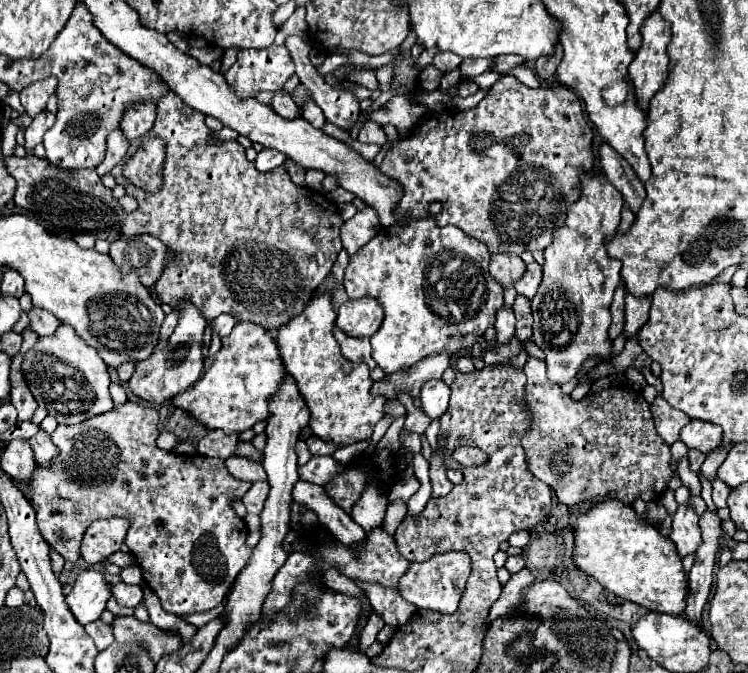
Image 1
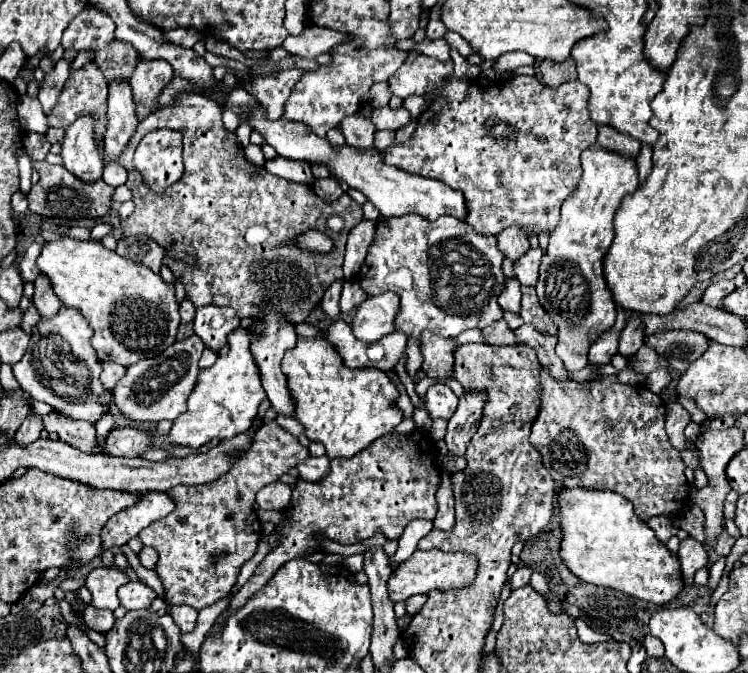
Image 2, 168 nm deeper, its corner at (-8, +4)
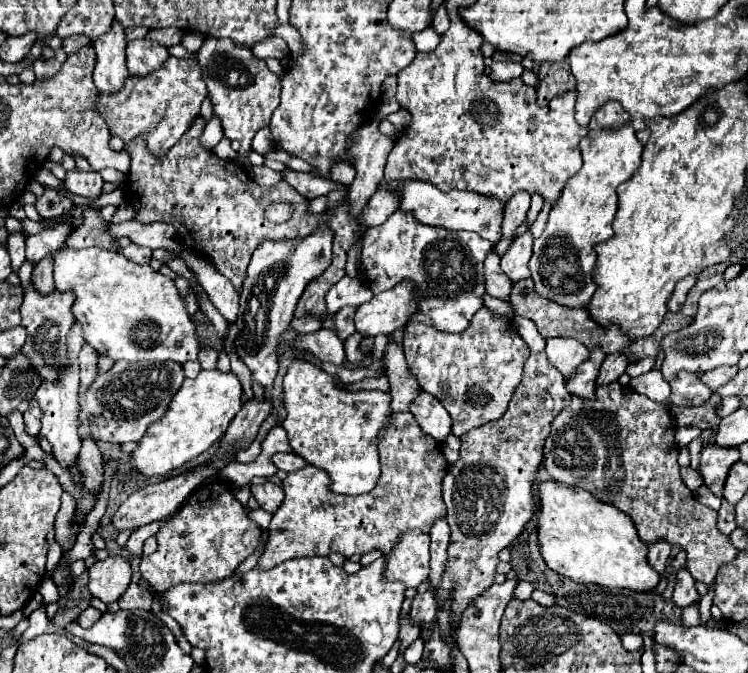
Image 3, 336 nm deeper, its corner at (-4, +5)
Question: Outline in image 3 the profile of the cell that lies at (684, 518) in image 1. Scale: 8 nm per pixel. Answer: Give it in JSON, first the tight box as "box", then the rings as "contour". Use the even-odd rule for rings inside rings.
{"box":[673,567,699,609],"contour":[[[683,567],[677,575],[677,581],[675,581],[675,591],[673,591],[673,603],[683,609],[683,607],[689,607],[689,605],[695,605],[699,601],[699,593],[695,589],[695,581],[689,573],[687,567]]]}

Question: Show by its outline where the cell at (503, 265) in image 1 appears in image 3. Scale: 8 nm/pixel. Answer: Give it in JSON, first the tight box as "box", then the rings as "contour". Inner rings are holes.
{"box":[503,191,531,237],"contour":[[[517,191],[507,207],[505,207],[505,217],[503,217],[503,237],[507,235],[515,235],[515,229],[525,221],[525,215],[529,211],[529,199],[531,195],[527,191]]]}

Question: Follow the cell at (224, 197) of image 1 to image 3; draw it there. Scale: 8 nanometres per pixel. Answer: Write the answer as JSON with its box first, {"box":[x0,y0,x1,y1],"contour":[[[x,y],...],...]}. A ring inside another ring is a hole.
{"box":[125,117,359,321],"contour":[[[197,117],[197,123],[193,123],[193,127],[181,137],[181,141],[173,149],[169,149],[169,153],[165,153],[163,157],[145,155],[145,143],[141,139],[127,145],[127,153],[131,155],[131,169],[125,181],[125,199],[137,211],[135,221],[171,223],[177,229],[179,237],[183,239],[185,247],[199,255],[209,257],[215,263],[217,271],[223,273],[237,291],[243,285],[249,257],[253,255],[255,247],[259,247],[267,239],[279,241],[279,239],[307,237],[317,225],[329,221],[335,233],[333,263],[317,281],[309,283],[309,287],[301,295],[301,301],[297,303],[297,315],[295,315],[295,317],[313,315],[319,321],[329,319],[325,307],[325,295],[345,275],[347,249],[359,237],[357,221],[349,215],[349,203],[345,201],[345,205],[341,205],[341,209],[337,209],[337,213],[333,215],[307,213],[309,201],[305,201],[305,197],[301,197],[291,185],[287,185],[287,181],[281,181],[281,185],[275,187],[261,187],[251,179],[251,175],[245,169],[237,169],[237,161],[219,159],[215,153],[203,149],[199,143],[203,127],[205,121]],[[277,201],[293,205],[293,217],[283,225],[265,221],[267,205]]]}

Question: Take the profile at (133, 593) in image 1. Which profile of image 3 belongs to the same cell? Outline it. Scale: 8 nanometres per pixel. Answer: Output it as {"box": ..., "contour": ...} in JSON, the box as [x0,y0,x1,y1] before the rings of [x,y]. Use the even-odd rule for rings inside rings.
{"box":[119,583,153,611],"contour":[[[131,583],[129,589],[119,597],[121,609],[131,609],[131,611],[133,609],[149,611],[151,603],[153,603],[153,595],[147,589],[143,589],[141,585],[137,585],[137,583]]]}

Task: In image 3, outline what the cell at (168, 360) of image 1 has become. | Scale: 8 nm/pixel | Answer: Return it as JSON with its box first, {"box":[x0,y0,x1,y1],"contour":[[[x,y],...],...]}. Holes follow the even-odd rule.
{"box":[79,361,183,443],"contour":[[[117,361],[111,371],[101,373],[93,385],[79,395],[79,439],[93,439],[93,441],[107,441],[107,443],[129,443],[139,441],[145,429],[165,413],[165,405],[169,405],[173,393],[183,383],[183,369],[175,361],[165,361],[157,365],[157,361]]]}

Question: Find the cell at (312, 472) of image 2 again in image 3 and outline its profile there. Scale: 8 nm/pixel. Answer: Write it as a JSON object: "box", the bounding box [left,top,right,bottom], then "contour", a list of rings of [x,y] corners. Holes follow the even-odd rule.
{"box":[271,453,307,473],"contour":[[[275,453],[275,455],[271,457],[271,461],[273,461],[273,465],[275,465],[277,469],[287,471],[287,473],[307,467],[305,461],[301,461],[301,457],[297,457],[295,453]]]}

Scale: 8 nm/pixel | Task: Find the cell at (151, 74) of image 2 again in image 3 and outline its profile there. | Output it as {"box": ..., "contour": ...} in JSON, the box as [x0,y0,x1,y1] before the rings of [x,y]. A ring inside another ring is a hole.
{"box":[127,39,169,75],"contour":[[[135,39],[127,45],[127,69],[131,75],[149,75],[169,57],[167,49],[157,41]]]}

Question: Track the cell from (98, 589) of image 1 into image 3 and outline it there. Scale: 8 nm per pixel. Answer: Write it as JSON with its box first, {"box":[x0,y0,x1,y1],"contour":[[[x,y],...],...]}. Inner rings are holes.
{"box":[89,557,131,603],"contour":[[[123,557],[95,561],[89,569],[89,591],[103,603],[117,601],[131,583],[131,565]]]}

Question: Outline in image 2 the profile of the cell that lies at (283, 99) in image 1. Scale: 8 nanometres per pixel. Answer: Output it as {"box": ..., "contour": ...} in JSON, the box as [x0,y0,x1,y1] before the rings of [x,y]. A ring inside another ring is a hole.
{"box":[245,68,305,120],"contour":[[[293,68],[277,74],[253,74],[251,86],[245,84],[245,88],[261,102],[261,106],[267,110],[269,120],[277,120],[285,112],[285,102],[293,92],[293,86],[297,80],[305,74],[305,70]]]}

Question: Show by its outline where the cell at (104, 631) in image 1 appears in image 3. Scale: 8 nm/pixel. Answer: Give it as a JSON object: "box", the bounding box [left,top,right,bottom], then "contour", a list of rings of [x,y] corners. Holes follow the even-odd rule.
{"box":[77,607,101,629],"contour":[[[87,607],[79,617],[77,617],[77,625],[81,625],[83,629],[89,629],[95,621],[99,621],[101,617],[101,611],[95,609],[95,607]]]}

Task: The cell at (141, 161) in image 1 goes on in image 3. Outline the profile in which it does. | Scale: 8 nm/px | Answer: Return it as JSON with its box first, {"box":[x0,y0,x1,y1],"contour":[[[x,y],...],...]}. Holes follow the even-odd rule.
{"box":[97,57,205,157],"contour":[[[169,57],[161,69],[145,77],[127,77],[125,85],[115,93],[97,93],[97,109],[105,119],[111,135],[131,143],[137,137],[145,139],[147,151],[155,157],[163,157],[193,125],[199,117],[201,103],[205,99],[205,83],[201,81],[201,69],[193,59]]]}

